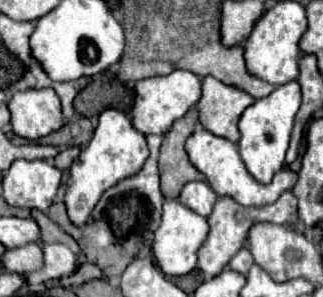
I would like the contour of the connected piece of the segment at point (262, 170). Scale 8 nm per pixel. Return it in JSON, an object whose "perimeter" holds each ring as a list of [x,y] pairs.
{"perimeter":[[[293,80],[283,86],[277,86],[269,96],[255,100],[255,104],[251,104],[239,120],[241,158],[247,170],[263,184],[267,184],[273,178],[273,174],[285,166],[285,152],[289,148],[289,136],[293,130],[293,120],[299,110],[299,104],[301,104],[301,88]]]}

